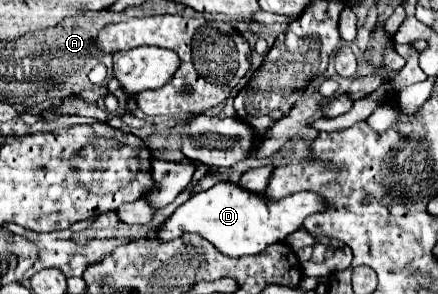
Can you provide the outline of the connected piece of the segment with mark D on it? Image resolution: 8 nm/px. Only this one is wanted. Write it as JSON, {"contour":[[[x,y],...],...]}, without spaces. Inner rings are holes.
{"contour":[[[221,181],[179,205],[175,213],[157,229],[157,235],[163,241],[171,241],[181,233],[199,233],[221,253],[229,257],[243,257],[261,253],[269,245],[285,241],[285,237],[297,231],[309,215],[325,209],[327,199],[313,191],[299,191],[283,199],[265,199],[261,193],[253,193],[231,181]]]}

